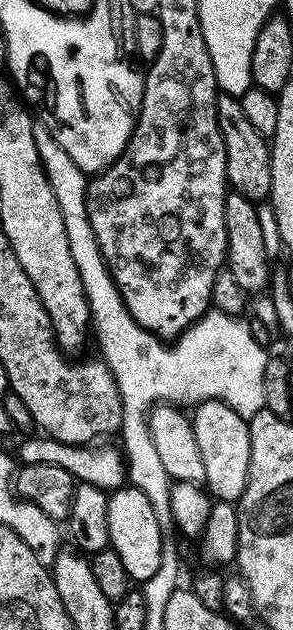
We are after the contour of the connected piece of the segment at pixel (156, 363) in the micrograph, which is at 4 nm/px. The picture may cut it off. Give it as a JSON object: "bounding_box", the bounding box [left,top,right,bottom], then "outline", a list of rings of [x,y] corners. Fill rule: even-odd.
{"bounding_box":[34,122,270,537],"outline":[[[34,122],[34,145],[38,145],[38,157],[44,166],[46,177],[50,181],[50,189],[54,189],[54,198],[58,200],[58,209],[62,209],[62,225],[66,225],[66,242],[70,245],[70,254],[74,260],[74,265],[78,269],[78,277],[82,277],[82,289],[86,293],[86,301],[88,308],[92,310],[92,318],[90,320],[91,326],[94,328],[94,339],[100,342],[99,354],[102,356],[104,363],[110,369],[110,373],[115,377],[116,384],[120,390],[120,400],[122,401],[122,413],[124,414],[124,422],[122,424],[122,436],[124,435],[124,443],[122,442],[122,454],[126,464],[126,479],[131,486],[138,488],[142,493],[146,493],[146,501],[150,501],[150,509],[154,509],[154,517],[158,521],[158,529],[161,535],[168,537],[173,534],[174,524],[172,522],[172,514],[170,513],[170,489],[172,488],[173,480],[170,479],[162,467],[161,458],[158,457],[157,450],[154,449],[154,441],[151,440],[151,433],[148,432],[148,416],[149,411],[153,408],[157,401],[178,401],[174,399],[192,399],[193,404],[205,403],[207,399],[217,399],[226,405],[230,405],[230,409],[234,409],[234,413],[238,413],[243,419],[253,419],[258,412],[264,410],[264,398],[262,397],[262,372],[266,370],[266,361],[270,357],[269,352],[264,352],[262,344],[256,340],[256,335],[243,323],[243,318],[227,315],[225,311],[218,311],[215,309],[209,310],[207,315],[201,319],[196,320],[183,335],[179,336],[171,345],[167,342],[161,341],[157,336],[153,335],[151,331],[147,331],[141,327],[140,322],[128,312],[128,306],[124,303],[123,297],[120,296],[120,286],[114,281],[112,271],[108,267],[108,262],[104,259],[104,254],[100,252],[98,245],[98,237],[94,233],[94,229],[90,225],[90,217],[86,209],[86,201],[88,200],[88,181],[89,176],[85,172],[78,169],[78,165],[74,165],[74,161],[70,157],[70,153],[66,153],[66,149],[62,149],[62,145],[58,145],[58,141],[54,141],[54,137],[49,133],[47,127],[43,123]]]}

